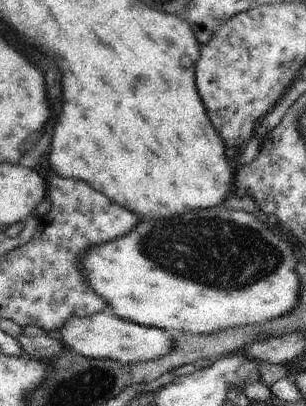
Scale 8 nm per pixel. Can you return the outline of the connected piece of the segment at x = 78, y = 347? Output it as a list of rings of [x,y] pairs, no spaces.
[[[106,311],[88,317],[69,318],[69,321],[63,324],[56,333],[56,337],[65,346],[75,350],[77,354],[82,354],[87,358],[110,360],[125,365],[131,364],[131,362],[157,360],[161,356],[167,356],[175,348],[171,336],[172,332],[168,330],[133,324],[133,322],[117,318],[117,316],[113,316]]]

